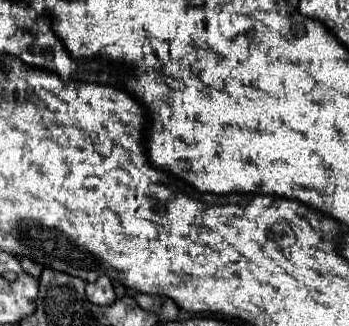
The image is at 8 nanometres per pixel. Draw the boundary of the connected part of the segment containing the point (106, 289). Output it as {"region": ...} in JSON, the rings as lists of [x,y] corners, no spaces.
{"region":[[[101,276],[97,282],[93,284],[85,284],[85,292],[87,292],[87,298],[93,302],[93,304],[99,304],[99,306],[105,306],[105,304],[111,304],[115,300],[115,292],[113,292],[113,286],[111,286],[111,280],[107,276]]]}

